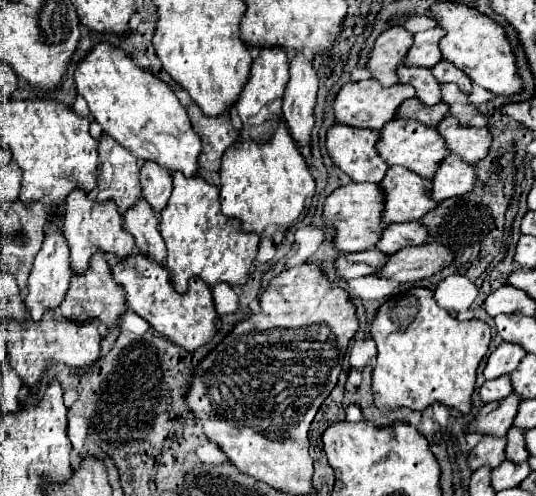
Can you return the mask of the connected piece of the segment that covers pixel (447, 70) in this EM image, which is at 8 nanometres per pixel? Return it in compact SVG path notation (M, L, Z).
M442 59L434 69L432 69L434 77L440 81L440 83L456 83L464 93L470 93L472 91L472 79L468 75L464 75L458 67L454 67L450 61Z

